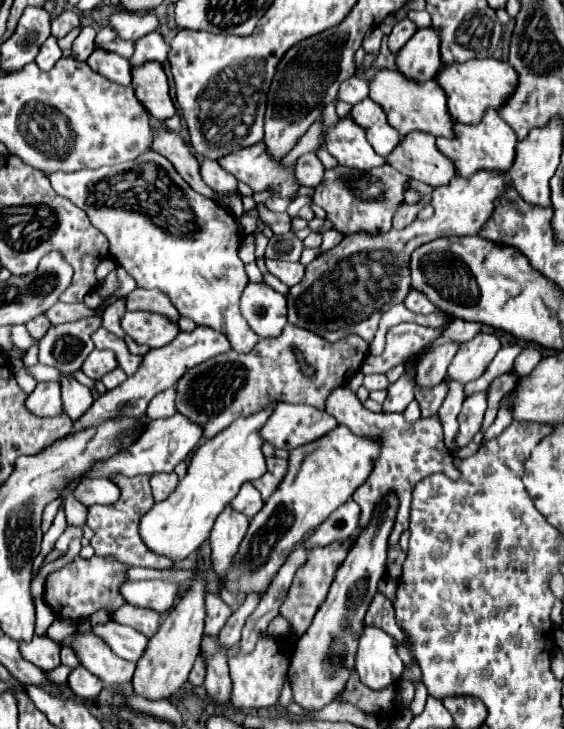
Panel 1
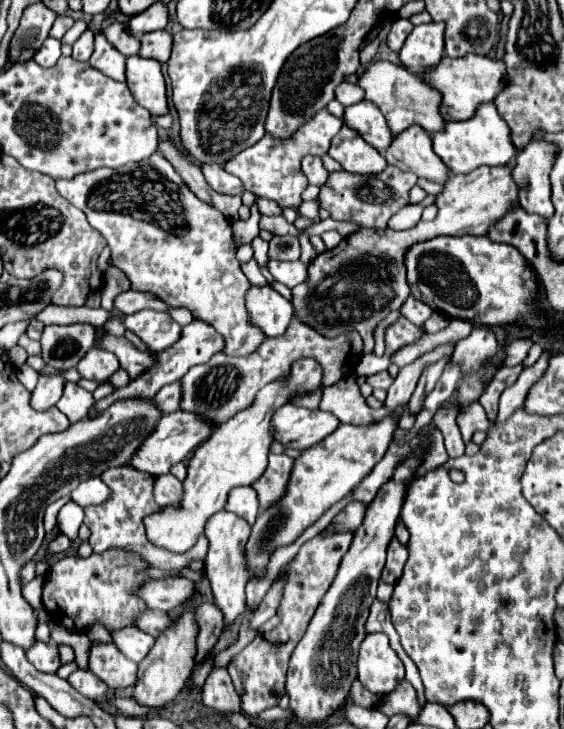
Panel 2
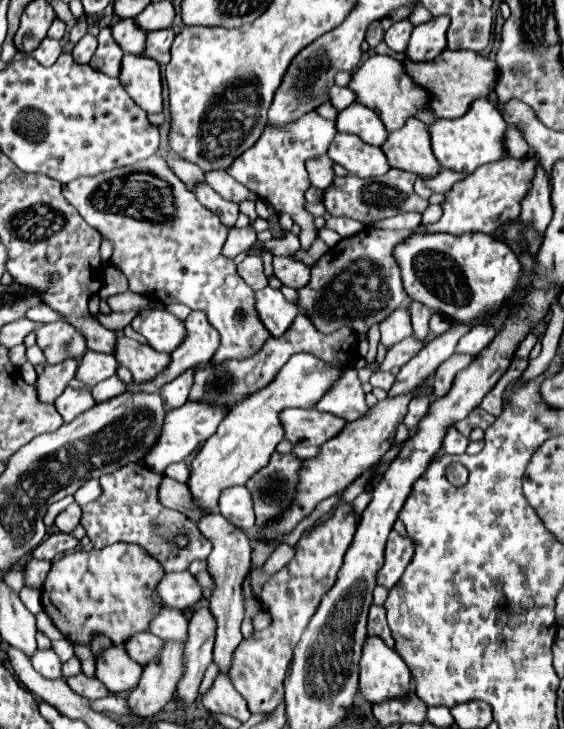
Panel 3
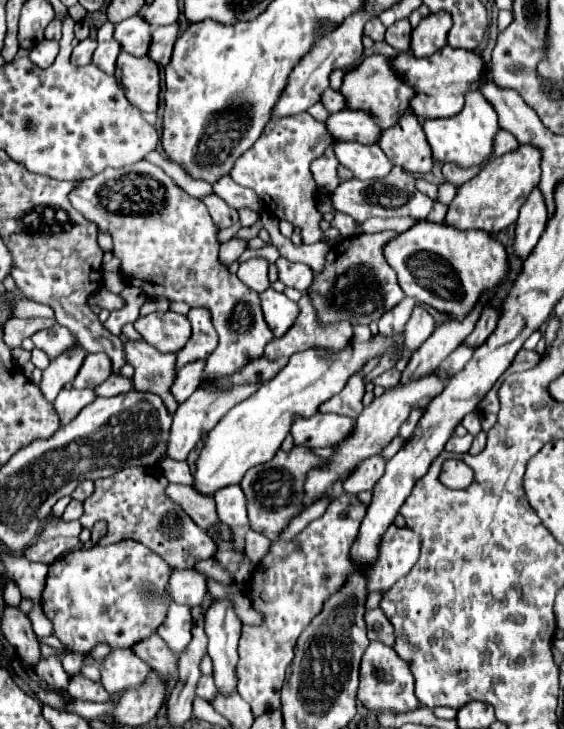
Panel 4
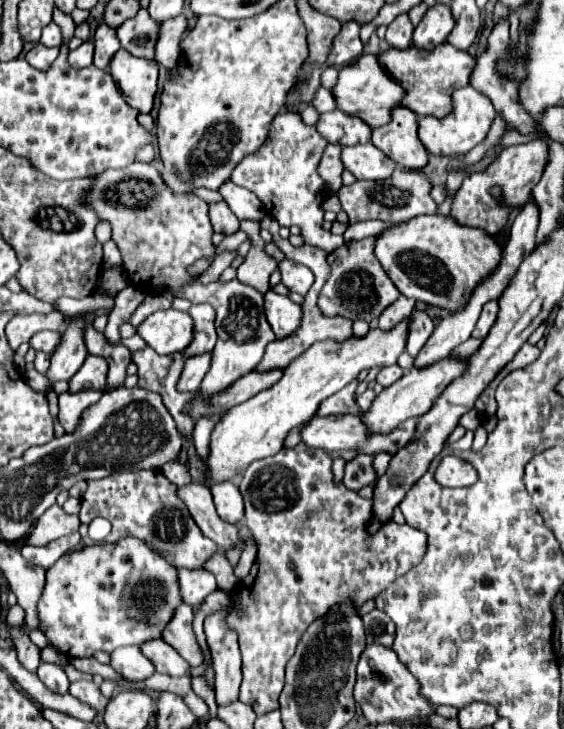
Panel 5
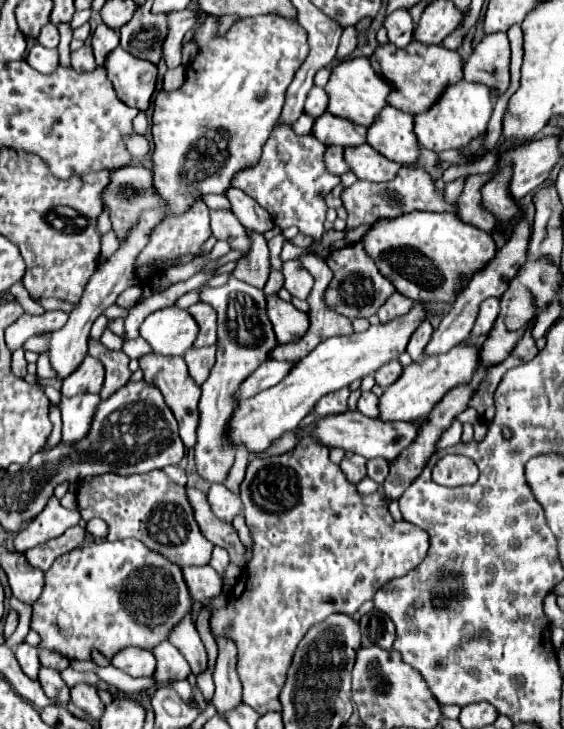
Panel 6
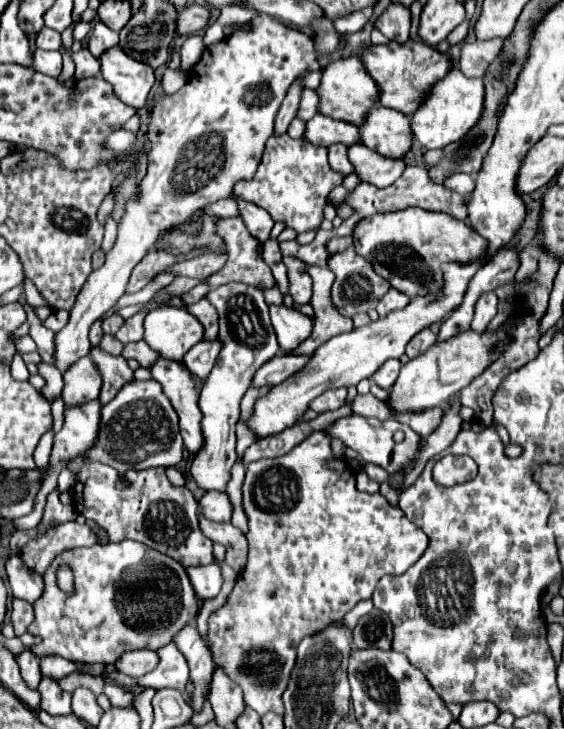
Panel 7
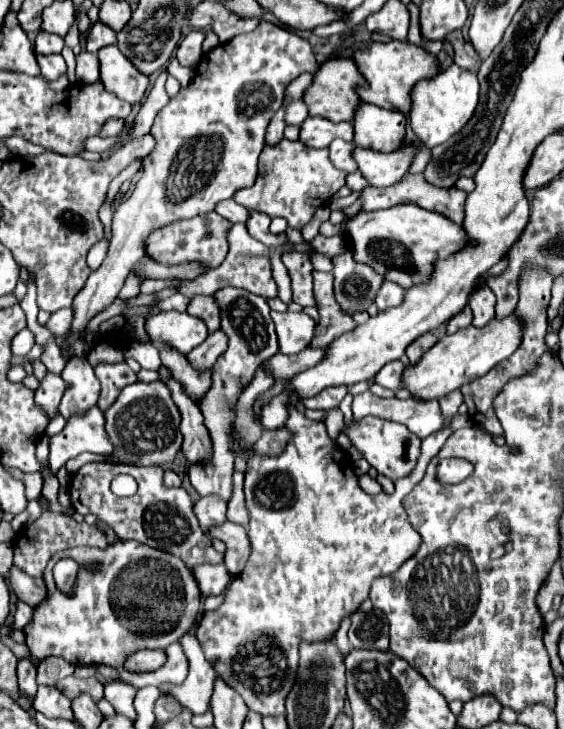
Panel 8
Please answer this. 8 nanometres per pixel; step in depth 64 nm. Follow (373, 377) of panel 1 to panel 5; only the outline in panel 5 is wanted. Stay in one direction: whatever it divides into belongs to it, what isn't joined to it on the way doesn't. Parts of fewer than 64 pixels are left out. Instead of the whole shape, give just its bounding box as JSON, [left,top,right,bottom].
[376,364,404,388]

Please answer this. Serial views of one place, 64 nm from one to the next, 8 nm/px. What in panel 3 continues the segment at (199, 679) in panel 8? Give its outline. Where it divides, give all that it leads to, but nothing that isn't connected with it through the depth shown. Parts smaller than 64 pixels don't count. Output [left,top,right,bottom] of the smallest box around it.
[150,608,188,640]

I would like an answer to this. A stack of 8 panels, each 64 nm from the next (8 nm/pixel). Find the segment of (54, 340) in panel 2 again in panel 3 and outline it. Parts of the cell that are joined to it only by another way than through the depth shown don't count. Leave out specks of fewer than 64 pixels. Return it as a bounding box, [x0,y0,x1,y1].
[36,324,88,362]

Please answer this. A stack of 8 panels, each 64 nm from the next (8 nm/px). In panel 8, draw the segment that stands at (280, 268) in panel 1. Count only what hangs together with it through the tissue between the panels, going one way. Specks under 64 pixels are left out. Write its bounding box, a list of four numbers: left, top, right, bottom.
[284,254,314,306]

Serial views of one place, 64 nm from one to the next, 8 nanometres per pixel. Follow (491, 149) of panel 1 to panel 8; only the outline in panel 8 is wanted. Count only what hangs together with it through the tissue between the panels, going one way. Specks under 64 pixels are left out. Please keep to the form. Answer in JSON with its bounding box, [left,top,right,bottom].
[410,64,480,148]

